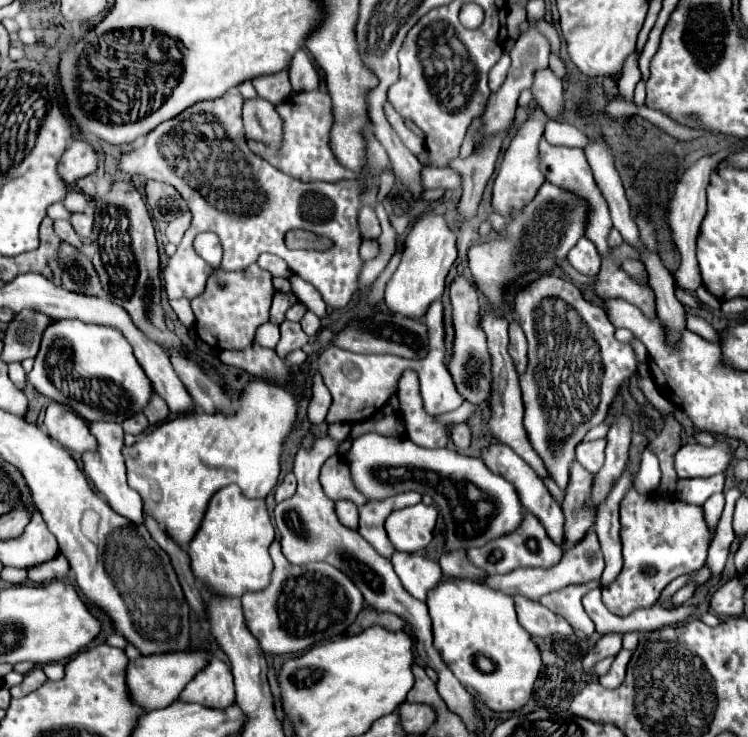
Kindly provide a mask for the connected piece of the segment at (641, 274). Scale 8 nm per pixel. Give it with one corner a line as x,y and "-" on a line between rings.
636,259
622,261
622,269
624,269
632,279
636,279
638,283
648,285
648,273
646,273
646,271
644,271
644,267
640,265
640,261
636,261

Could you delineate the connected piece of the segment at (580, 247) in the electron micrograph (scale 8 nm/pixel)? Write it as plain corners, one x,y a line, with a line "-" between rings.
586,237
580,239
568,253
568,261
572,267
584,275
598,275
600,271
600,253
596,251
594,243

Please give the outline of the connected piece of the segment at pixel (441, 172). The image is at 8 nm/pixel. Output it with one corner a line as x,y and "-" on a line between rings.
422,167
420,179
424,189
460,189
460,175
450,167

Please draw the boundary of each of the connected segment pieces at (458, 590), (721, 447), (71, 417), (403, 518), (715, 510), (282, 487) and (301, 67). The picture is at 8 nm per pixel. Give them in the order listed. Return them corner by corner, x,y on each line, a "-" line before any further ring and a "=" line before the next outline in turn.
442,577
440,583
428,591
426,605
430,609
432,627
434,627
434,645
440,649
446,665
464,685
464,689
492,711
516,711
520,709
532,695
532,685
540,673
542,659
536,643
530,633
522,629
516,619
514,599
504,595
502,591
490,589
482,583
466,581
466,579
450,579
=
718,435
712,447
687,443
680,447
680,451
674,457
679,479
712,477
716,473
724,473
730,461
732,461
732,445
724,435
=
50,401
46,409
44,427
52,439
62,443
70,451
84,453
96,449
96,439
92,437
88,423
78,413
64,409
64,405
56,401
=
412,505
394,511
386,519
386,531
396,551
416,553
430,545
438,511
432,505
=
712,495
704,505
704,519
706,519
706,525
714,537
714,531
716,531
716,521
720,521
720,513
724,509
724,495
=
288,473
284,477
284,481
276,487
276,503
282,503
284,499
292,497
294,493
296,493
296,477
294,477
294,473
=
304,49
298,51
290,63
290,81
294,91
312,91
312,89
318,89
320,85
318,69
312,63
312,57
308,63
308,53

